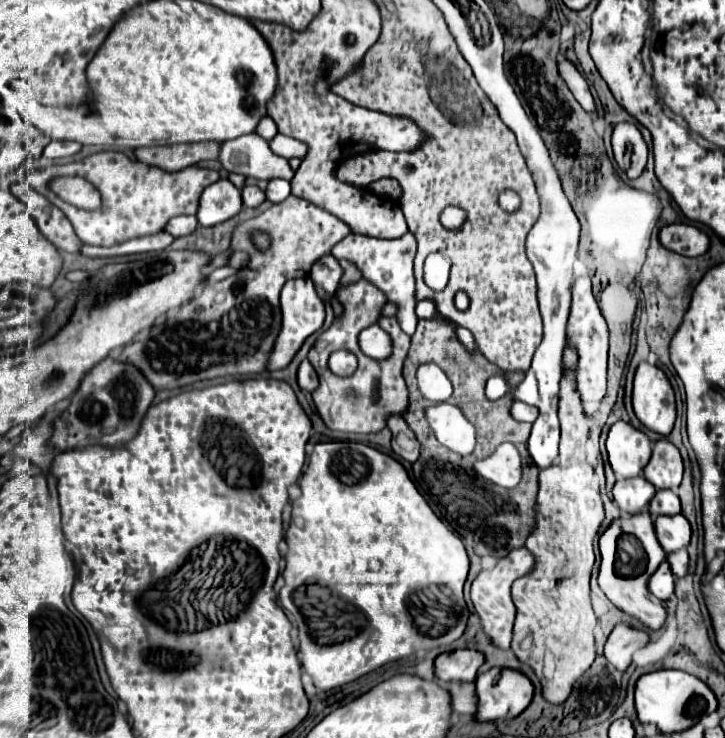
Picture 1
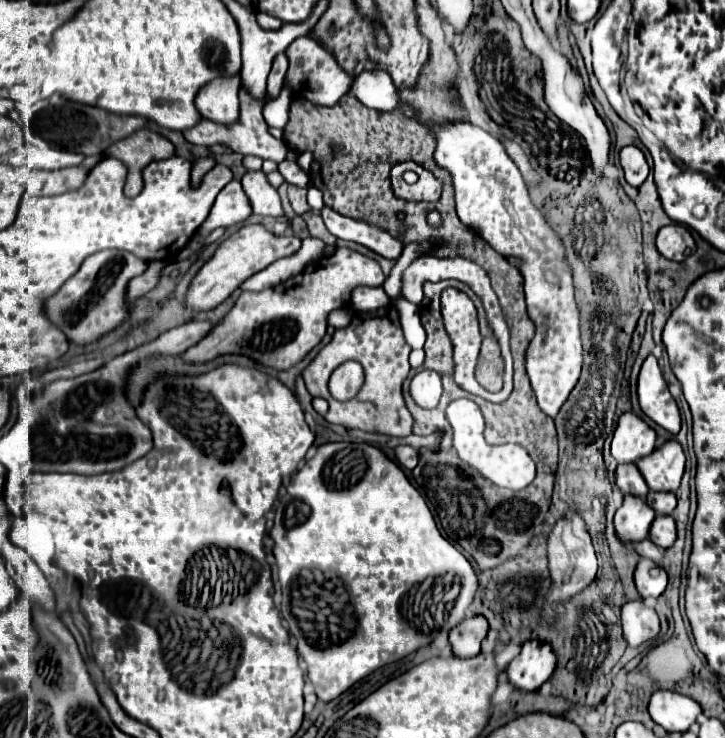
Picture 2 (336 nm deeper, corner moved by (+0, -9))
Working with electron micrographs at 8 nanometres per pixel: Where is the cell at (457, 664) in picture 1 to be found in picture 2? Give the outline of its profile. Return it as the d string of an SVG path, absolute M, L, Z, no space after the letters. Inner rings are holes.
M481 614L463 618L451 632L449 642L453 646L453 654L459 658L471 658L481 652L481 642L487 636L487 620Z

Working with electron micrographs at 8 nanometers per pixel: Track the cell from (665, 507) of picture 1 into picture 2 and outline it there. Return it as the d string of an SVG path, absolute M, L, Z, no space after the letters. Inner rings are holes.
M649 492L645 500L657 514L671 514L677 504L673 492Z

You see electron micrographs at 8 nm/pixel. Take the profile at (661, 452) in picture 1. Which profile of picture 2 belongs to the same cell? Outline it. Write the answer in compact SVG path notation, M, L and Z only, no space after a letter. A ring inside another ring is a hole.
M669 440L653 454L637 460L637 466L651 490L675 492L685 470L685 454L677 440Z

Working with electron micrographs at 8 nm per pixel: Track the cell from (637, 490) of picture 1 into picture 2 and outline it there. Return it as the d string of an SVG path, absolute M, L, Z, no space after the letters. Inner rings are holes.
M631 462L631 464L619 464L617 466L617 486L625 492L625 494L637 494L641 498L645 498L645 494L649 492L639 468Z

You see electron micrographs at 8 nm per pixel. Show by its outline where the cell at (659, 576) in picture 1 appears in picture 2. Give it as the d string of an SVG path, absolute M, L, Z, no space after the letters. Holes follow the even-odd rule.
M641 558L635 568L635 586L643 600L655 600L663 594L667 586L667 572L655 566L655 562Z

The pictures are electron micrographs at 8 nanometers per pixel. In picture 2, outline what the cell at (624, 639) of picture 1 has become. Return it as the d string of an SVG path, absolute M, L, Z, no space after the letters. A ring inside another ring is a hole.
M631 600L621 606L623 636L629 646L639 646L659 634L657 612L643 600Z

